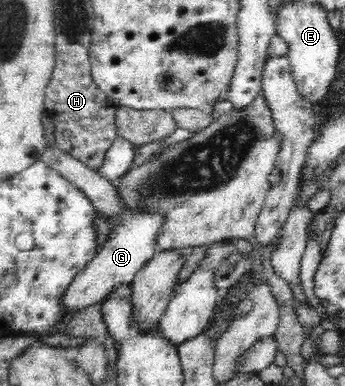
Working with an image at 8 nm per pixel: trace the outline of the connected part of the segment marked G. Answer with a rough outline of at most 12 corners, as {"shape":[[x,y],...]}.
{"shape":[[56,144],[40,158],[110,224],[63,295],[77,312],[131,286],[165,213],[131,211],[115,183]]}

